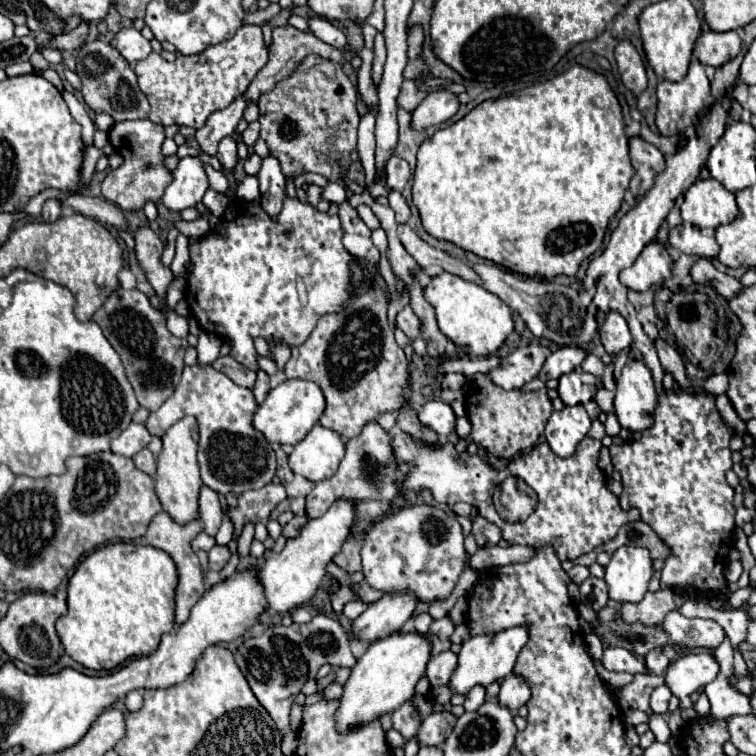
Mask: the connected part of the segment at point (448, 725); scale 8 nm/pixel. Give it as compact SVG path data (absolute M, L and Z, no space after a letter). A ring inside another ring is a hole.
M433 712L427 718L423 718L417 738L419 744L429 744L429 746L439 746L447 736L453 732L455 726L455 716L451 712Z

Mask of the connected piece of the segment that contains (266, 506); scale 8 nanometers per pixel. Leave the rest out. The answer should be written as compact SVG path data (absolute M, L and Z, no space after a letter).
M267 484L259 490L251 490L251 492L243 492L243 496L239 496L237 506L235 508L227 508L227 518L233 522L233 538L239 540L241 530L247 522L257 524L257 522L267 522L271 510L283 502L285 496L285 488L281 484Z

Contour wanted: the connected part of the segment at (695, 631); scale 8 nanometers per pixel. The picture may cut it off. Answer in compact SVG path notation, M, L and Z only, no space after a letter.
M679 611L670 612L663 620L665 632L677 644L687 644L689 650L717 648L725 638L723 628L715 620L687 618Z

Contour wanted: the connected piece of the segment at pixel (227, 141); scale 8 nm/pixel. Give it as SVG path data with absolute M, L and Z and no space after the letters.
M225 136L225 138L219 142L217 160L219 160L225 168L229 168L229 170L235 168L235 164L237 164L239 158L237 158L237 140L235 140L233 136Z

